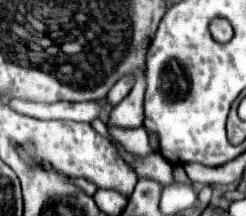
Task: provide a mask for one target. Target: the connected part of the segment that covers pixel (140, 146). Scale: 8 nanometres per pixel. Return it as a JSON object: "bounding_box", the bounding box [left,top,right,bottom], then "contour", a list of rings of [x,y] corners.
{"bounding_box":[109,127,153,155],"contour":[[[139,127],[137,131],[113,131],[109,129],[117,139],[123,137],[125,141],[125,147],[129,147],[129,151],[137,151],[137,155],[147,155],[147,153],[153,153],[151,145],[149,145],[149,139],[147,139],[147,131],[143,127]]]}

